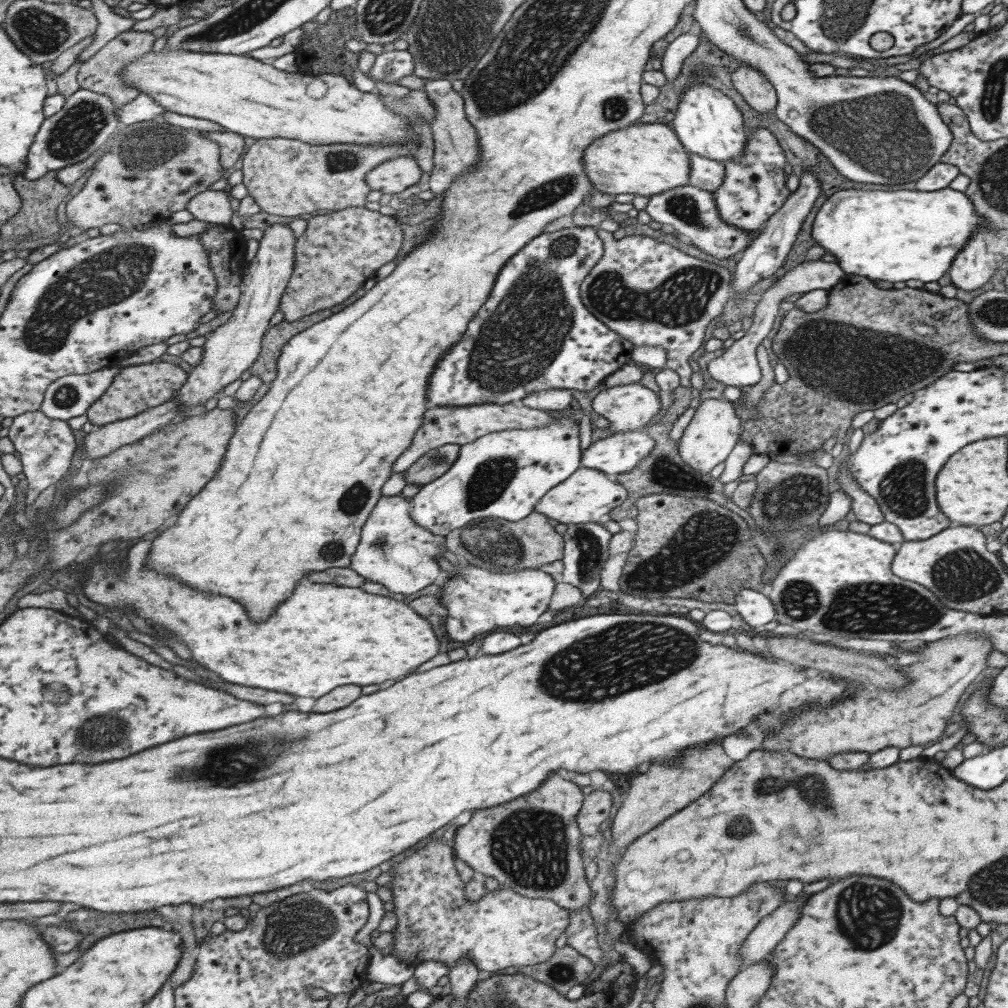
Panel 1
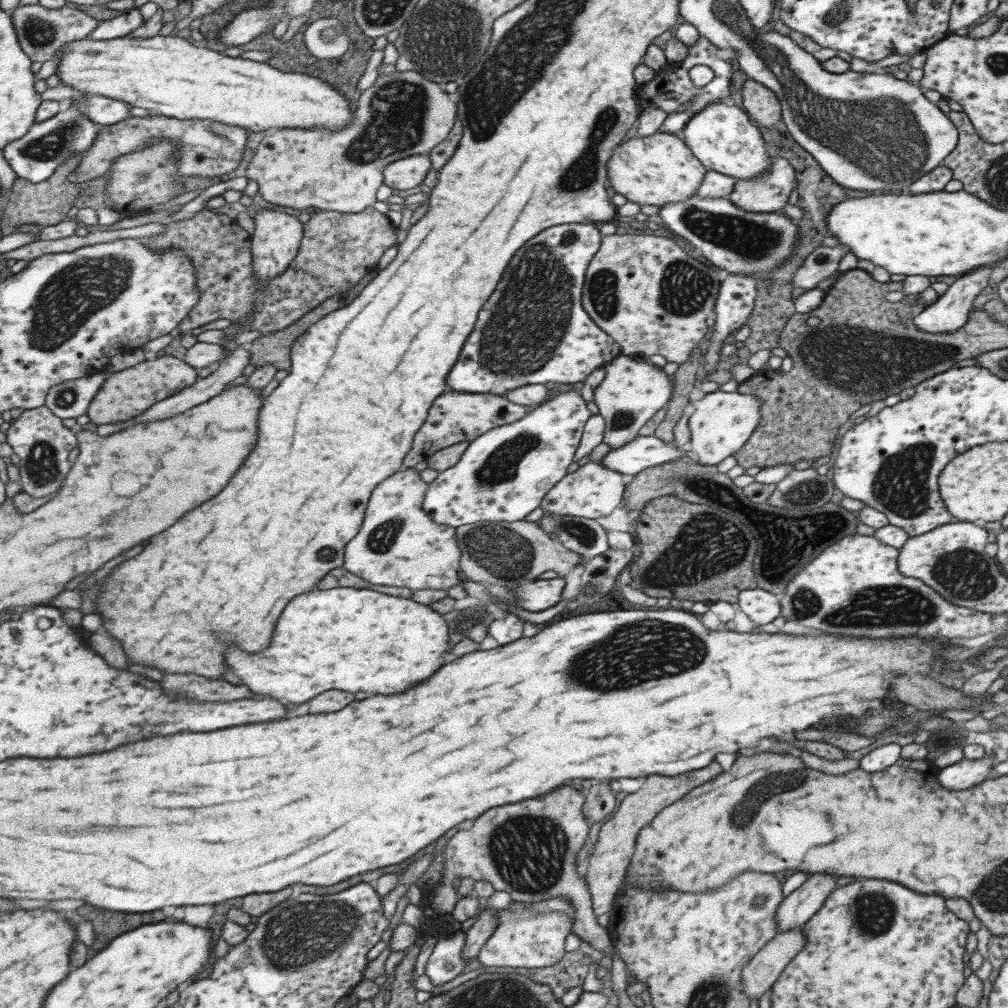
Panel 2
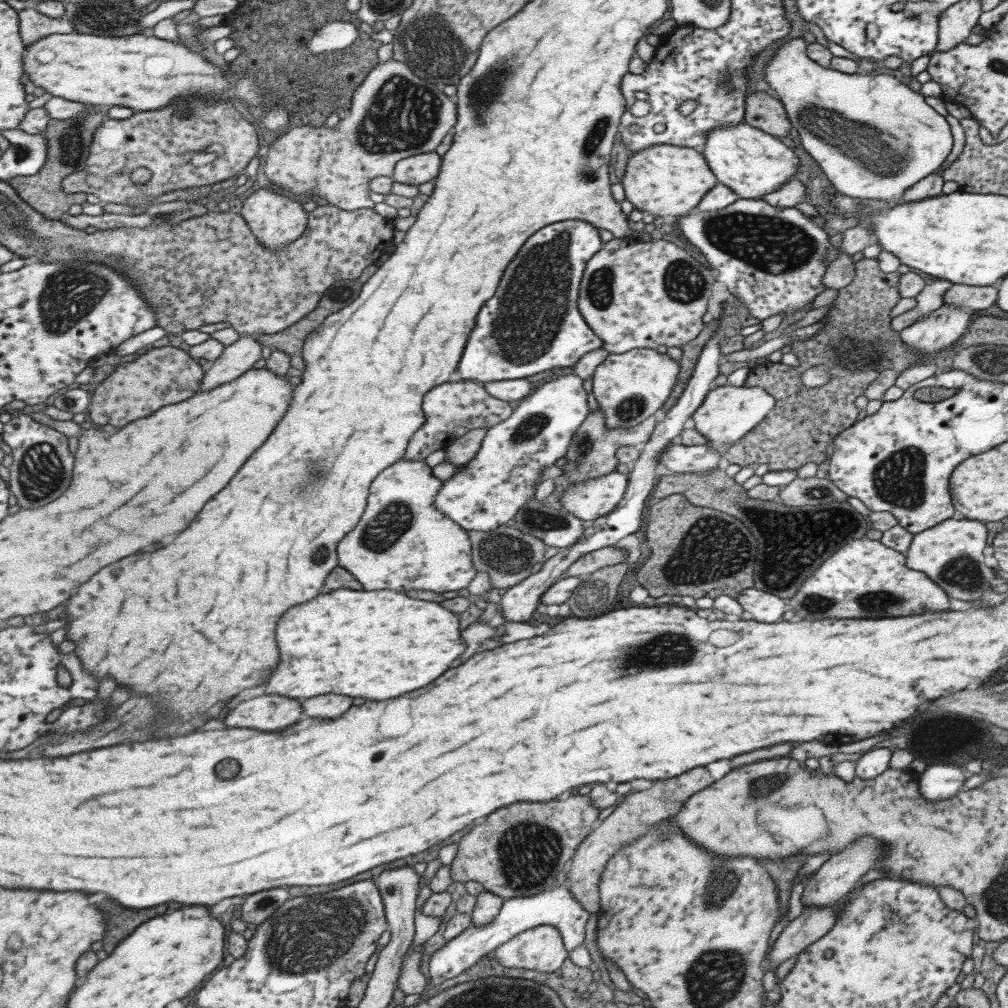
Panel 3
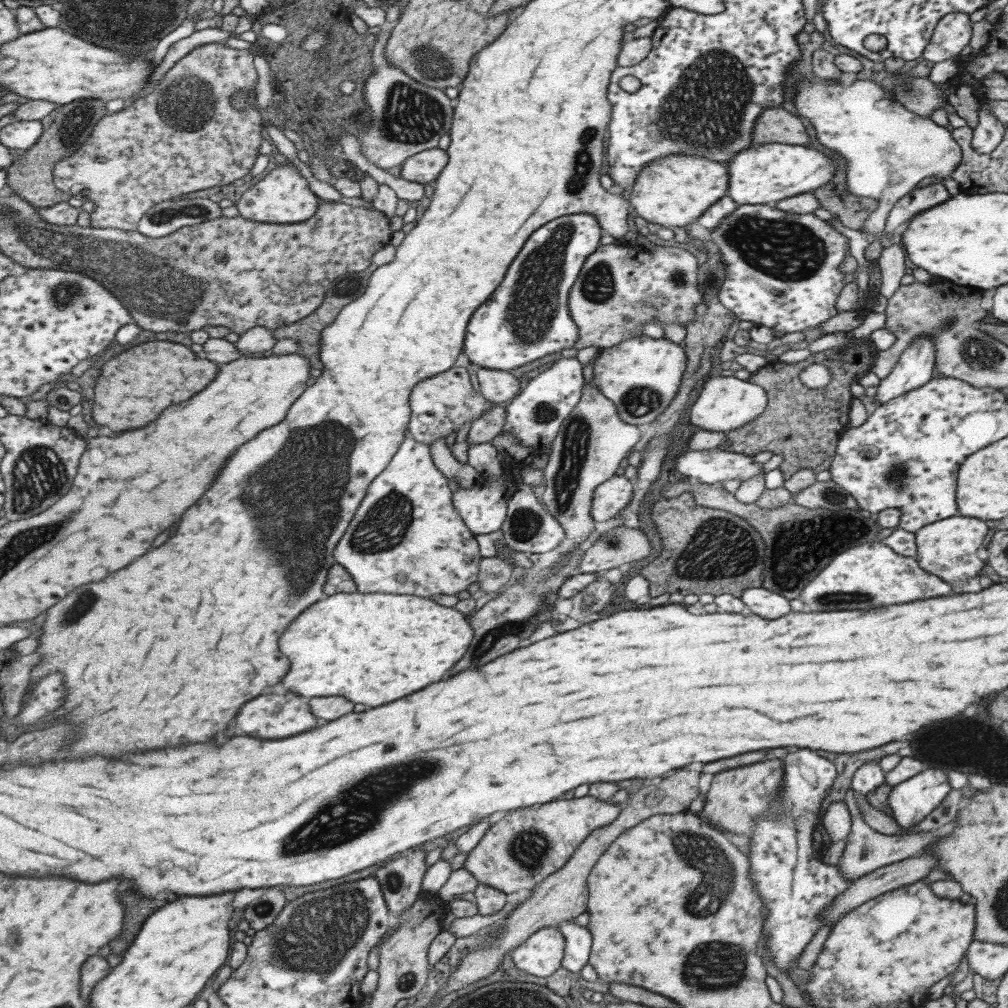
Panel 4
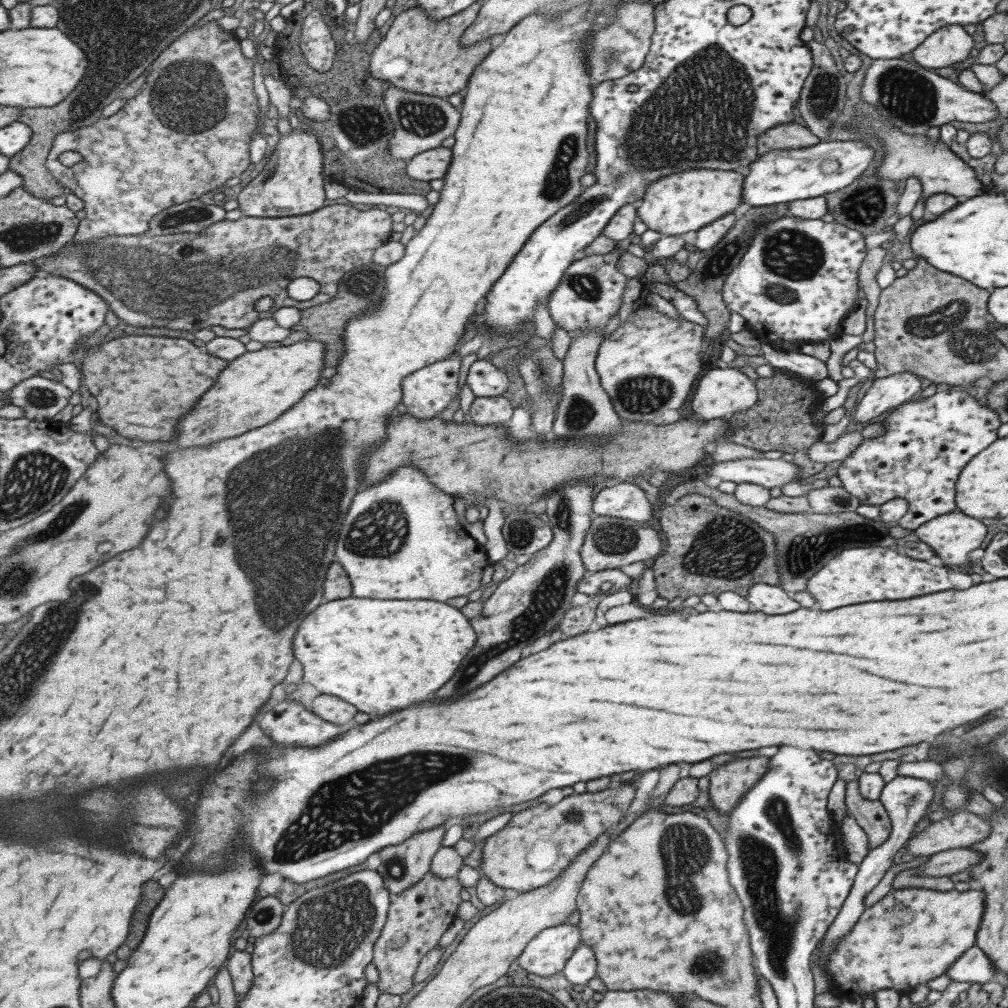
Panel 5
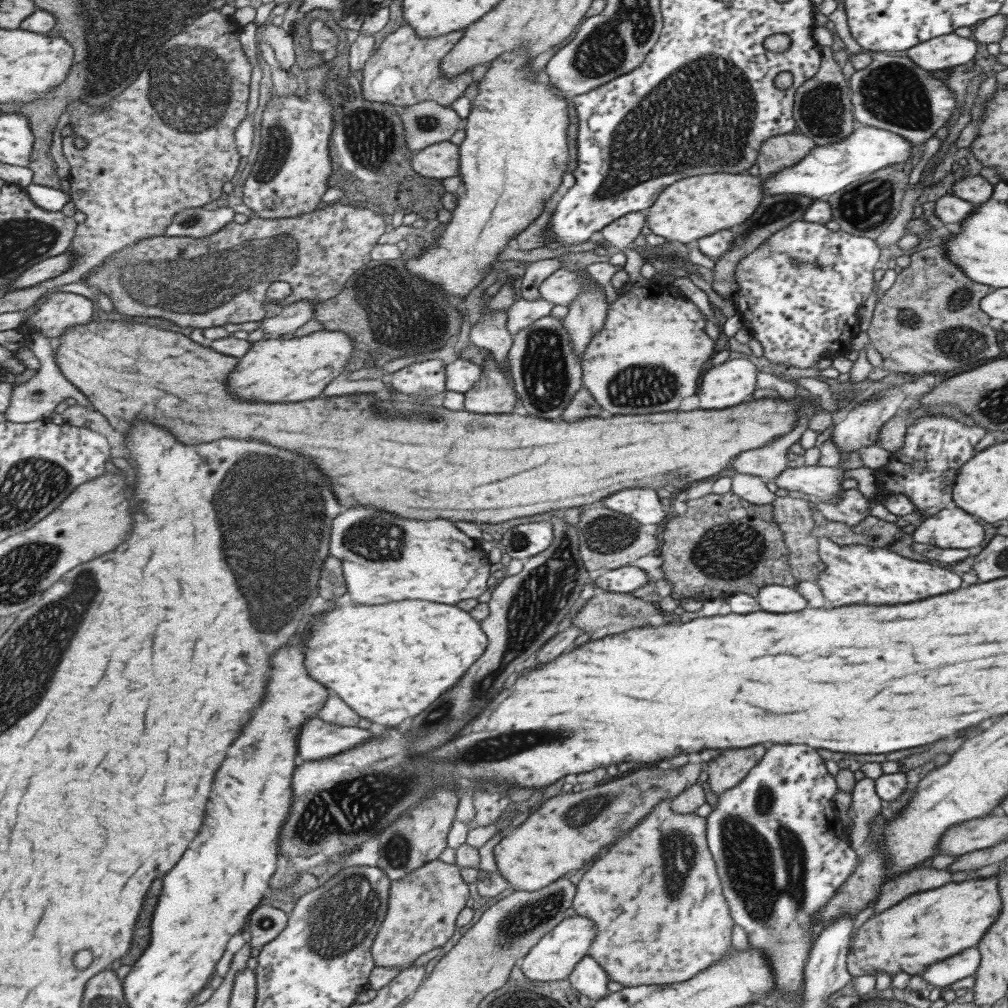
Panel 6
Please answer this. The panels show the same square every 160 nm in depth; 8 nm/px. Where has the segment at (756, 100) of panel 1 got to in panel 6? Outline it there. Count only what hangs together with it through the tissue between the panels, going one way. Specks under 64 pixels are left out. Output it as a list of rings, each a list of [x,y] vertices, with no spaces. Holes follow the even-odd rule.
[[[789,132],[764,140],[756,156],[760,180],[766,180],[770,174],[799,162],[814,145],[803,133]]]

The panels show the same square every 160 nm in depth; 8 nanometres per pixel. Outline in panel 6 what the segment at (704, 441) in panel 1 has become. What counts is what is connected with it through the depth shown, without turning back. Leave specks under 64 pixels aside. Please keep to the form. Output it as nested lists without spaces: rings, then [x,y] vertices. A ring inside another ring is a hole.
[[[741,355],[704,370],[697,388],[699,408],[719,410],[749,400],[757,373],[755,365]]]

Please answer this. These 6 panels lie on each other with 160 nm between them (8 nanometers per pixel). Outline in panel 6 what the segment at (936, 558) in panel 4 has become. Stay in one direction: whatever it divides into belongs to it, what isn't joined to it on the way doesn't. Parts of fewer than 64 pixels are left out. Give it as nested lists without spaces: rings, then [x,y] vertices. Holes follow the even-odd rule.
[[[960,508],[938,510],[928,516],[910,534],[914,542],[937,548],[968,549],[984,540],[982,525]]]

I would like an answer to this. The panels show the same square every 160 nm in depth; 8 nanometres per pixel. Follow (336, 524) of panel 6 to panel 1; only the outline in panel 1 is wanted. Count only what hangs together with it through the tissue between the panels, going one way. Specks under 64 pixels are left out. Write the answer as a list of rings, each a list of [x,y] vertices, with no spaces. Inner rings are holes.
[[[399,494],[381,495],[363,523],[348,567],[366,581],[382,584],[389,592],[406,596],[433,584],[440,571],[435,557],[442,556],[444,547],[444,537],[414,523],[410,517],[410,499]]]

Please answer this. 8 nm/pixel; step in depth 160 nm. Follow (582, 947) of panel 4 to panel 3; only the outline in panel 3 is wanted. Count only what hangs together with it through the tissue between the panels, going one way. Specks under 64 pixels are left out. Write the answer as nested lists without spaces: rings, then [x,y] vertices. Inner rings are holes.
[[[563,886],[547,889],[533,896],[504,899],[499,912],[491,922],[466,928],[456,938],[445,942],[443,947],[431,955],[427,966],[431,978],[429,989],[461,974],[466,968],[472,967],[477,962],[481,962],[482,956],[488,955],[489,952],[497,949],[516,934],[542,924],[554,926],[561,936],[563,947],[567,952],[571,952],[584,941],[583,928],[585,928],[589,915],[590,913],[583,910]]]

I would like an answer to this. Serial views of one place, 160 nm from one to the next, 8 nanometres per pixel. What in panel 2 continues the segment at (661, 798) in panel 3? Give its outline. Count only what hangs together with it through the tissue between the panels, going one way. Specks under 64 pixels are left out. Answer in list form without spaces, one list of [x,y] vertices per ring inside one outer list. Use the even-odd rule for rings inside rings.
[[[711,762],[707,768],[689,771],[684,776],[646,776],[637,791],[628,792],[627,796],[619,802],[611,818],[603,820],[596,842],[592,844],[590,855],[587,857],[587,868],[583,876],[595,915],[611,910],[615,895],[620,890],[623,874],[630,863],[639,831],[647,826],[663,808],[685,797],[692,788],[713,780],[719,773],[721,773],[719,764]]]

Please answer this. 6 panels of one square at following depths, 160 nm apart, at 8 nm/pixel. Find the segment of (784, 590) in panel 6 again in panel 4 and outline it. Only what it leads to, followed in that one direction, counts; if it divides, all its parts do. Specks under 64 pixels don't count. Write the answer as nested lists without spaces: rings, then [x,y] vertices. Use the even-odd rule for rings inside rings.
[[[763,588],[745,590],[740,599],[751,613],[763,616],[765,620],[767,618],[773,620],[789,612],[789,601],[784,596],[779,596],[775,592],[767,592]]]

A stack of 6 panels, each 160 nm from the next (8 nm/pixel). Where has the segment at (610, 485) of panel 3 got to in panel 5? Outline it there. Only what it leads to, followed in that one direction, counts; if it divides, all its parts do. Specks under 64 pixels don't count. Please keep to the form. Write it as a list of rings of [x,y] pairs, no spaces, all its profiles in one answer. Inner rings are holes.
[[[621,482],[598,491],[592,500],[591,514],[614,516],[641,524],[651,518],[651,509],[645,492],[635,482]]]

